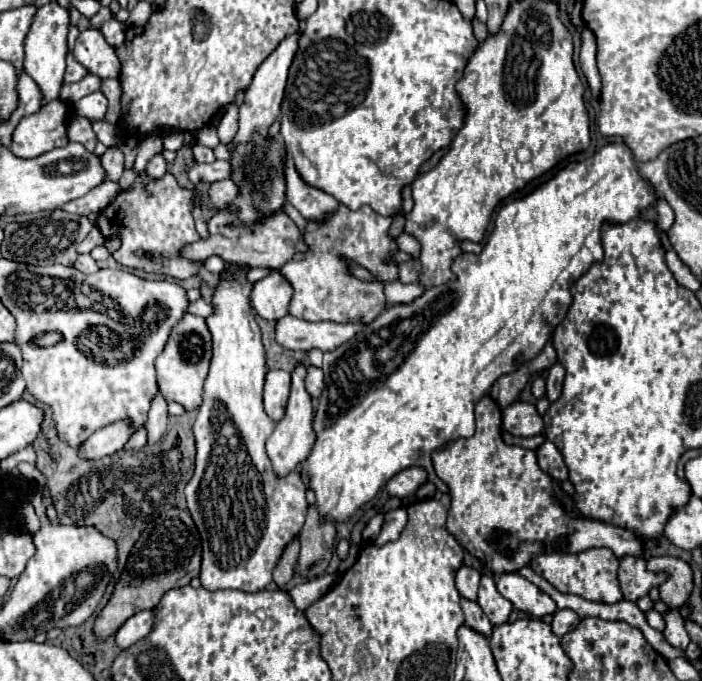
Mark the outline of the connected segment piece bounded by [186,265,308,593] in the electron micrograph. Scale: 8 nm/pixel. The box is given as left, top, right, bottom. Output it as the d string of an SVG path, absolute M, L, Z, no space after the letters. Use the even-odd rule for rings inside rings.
M246 265L232 271L234 279L226 279L226 271L220 273L218 287L212 295L214 313L206 317L206 325L212 333L212 361L204 381L204 401L198 409L194 423L196 437L196 471L186 485L188 511L202 537L202 571L200 581L208 591L238 589L256 593L272 581L272 571L284 551L284 547L298 535L306 519L306 489L296 471L280 479L272 471L272 463L264 451L268 433L274 431L274 421L266 415L262 405L262 389L266 377L266 351L256 323L254 309L250 305L250 293L254 283L246 277Z

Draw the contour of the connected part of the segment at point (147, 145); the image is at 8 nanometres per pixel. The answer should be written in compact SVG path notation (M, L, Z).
M146 137L146 139L142 139L140 145L138 145L138 154L134 162L135 174L142 175L142 171L144 171L146 163L148 163L148 159L152 159L152 155L158 155L158 153L162 153L162 151L164 151L164 147L162 147L162 141L160 141L160 139L156 139L156 137Z

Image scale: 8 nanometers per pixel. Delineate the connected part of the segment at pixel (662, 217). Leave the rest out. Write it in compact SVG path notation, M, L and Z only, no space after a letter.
M660 197L660 199L656 199L654 207L656 207L656 211L658 211L658 227L660 227L662 231L668 231L670 225L672 225L672 221L674 221L674 213L672 213L670 205Z

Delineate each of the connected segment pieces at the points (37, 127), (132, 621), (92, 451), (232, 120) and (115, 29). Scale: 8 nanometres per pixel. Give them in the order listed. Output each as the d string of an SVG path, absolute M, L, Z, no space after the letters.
M62 99L42 105L38 113L20 119L12 133L10 151L30 159L56 147L64 147L64 143L68 143L66 127L70 117L74 117L74 107Z
M140 611L134 617L130 617L116 633L116 643L120 649L128 649L132 643L144 639L148 631L152 631L154 615L152 611Z
M118 421L114 425L102 427L96 433L92 433L78 449L78 455L86 461L96 461L106 455L112 455L124 447L124 443L130 439L132 427L128 421Z
M234 103L228 105L228 111L224 113L224 117L220 119L220 123L218 123L216 129L218 129L220 143L222 145L230 145L230 141L236 135L236 129L238 129L238 107Z
M110 19L110 21L106 21L102 27L100 27L100 33L104 35L104 39L108 41L108 45L112 45L112 47L118 47L118 45L122 45L124 43L124 25L122 23L118 23L116 19Z

